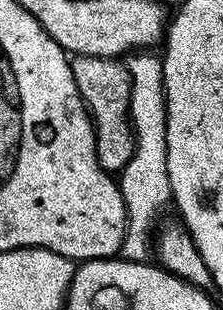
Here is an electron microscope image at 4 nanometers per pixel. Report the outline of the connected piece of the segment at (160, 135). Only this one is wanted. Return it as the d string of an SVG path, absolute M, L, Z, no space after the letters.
M133 53L128 56L127 66L131 77L129 120L133 123L133 156L119 173L126 222L119 255L132 263L143 263L151 255L151 240L158 226L157 218L161 210L171 203L167 173L167 109L160 58L156 54L153 56L153 53Z

